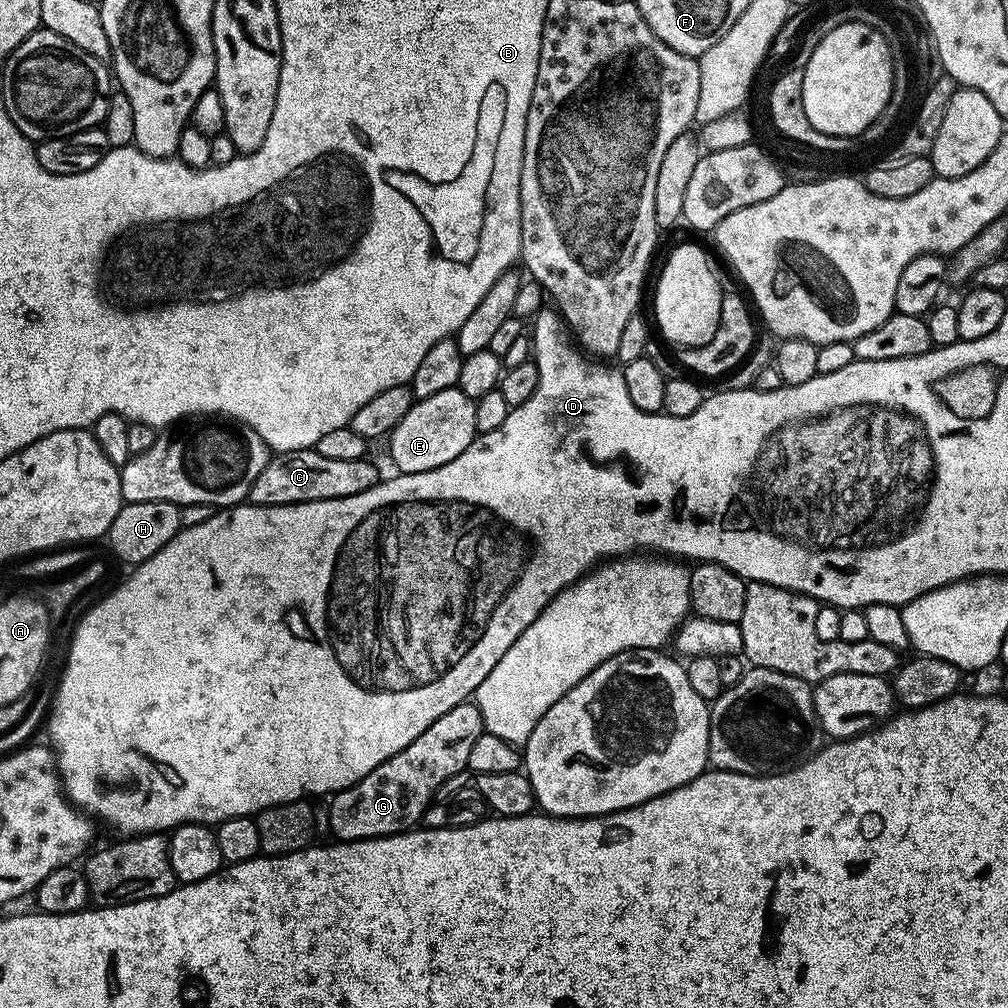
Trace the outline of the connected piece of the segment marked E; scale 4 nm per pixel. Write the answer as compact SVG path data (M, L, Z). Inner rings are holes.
M458 386L438 390L438 394L430 394L430 398L416 400L410 410L406 410L406 418L394 426L386 440L395 471L400 474L425 472L446 466L446 462L454 462L454 458L458 458L458 454L462 454L462 450L466 450L478 435L474 426L475 409L476 401L462 394Z

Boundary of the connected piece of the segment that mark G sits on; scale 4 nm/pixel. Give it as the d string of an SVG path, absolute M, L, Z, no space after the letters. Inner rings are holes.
M465 702L454 706L454 710L446 710L442 718L438 718L406 750L398 750L382 766L370 770L366 778L349 788L343 788L327 801L328 828L333 832L335 839L340 842L350 840L373 840L379 836L393 836L399 832L415 829L423 821L424 812L432 803L434 797L447 785L450 778L461 775L470 762L470 750L474 742L478 742L480 735L485 732L480 707L474 702Z

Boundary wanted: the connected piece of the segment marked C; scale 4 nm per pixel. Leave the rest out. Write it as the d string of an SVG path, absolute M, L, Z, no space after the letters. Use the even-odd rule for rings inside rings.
M303 448L273 455L266 470L262 470L258 478L254 478L254 486L250 486L247 503L282 506L305 504L315 500L350 498L350 494L362 494L362 490L370 490L382 479L382 473L370 461L368 458L354 462L326 458L323 454L318 454L315 448Z

